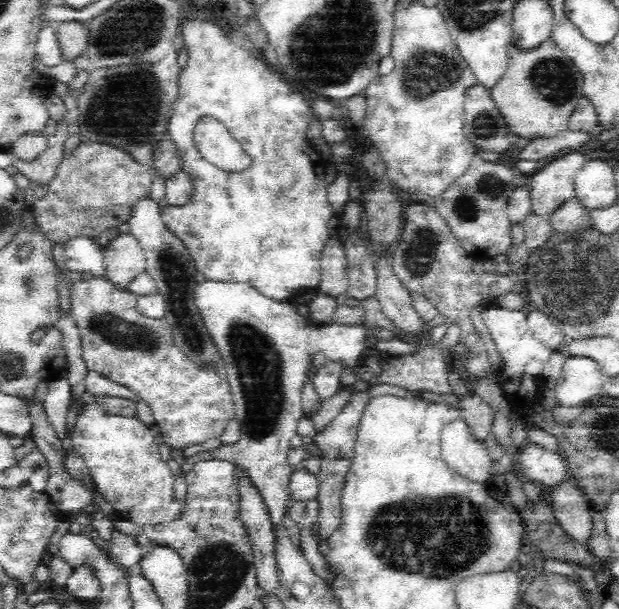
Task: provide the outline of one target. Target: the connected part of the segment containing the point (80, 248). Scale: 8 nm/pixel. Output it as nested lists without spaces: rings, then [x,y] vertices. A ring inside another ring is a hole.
[[[78,237],[70,243],[64,243],[64,263],[66,269],[74,275],[92,273],[94,277],[104,275],[104,259],[102,249],[90,237]]]

